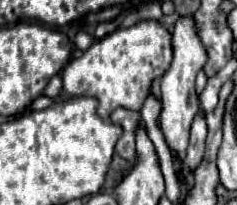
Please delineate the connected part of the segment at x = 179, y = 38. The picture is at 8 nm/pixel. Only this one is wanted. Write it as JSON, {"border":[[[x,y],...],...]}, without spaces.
{"border":[[[180,16],[176,20],[174,32],[172,32],[172,50],[174,58],[166,74],[162,76],[162,112],[160,112],[160,122],[162,122],[162,134],[172,150],[178,152],[180,160],[186,156],[186,146],[188,146],[188,136],[190,136],[190,124],[194,116],[200,112],[198,98],[194,92],[194,80],[196,74],[202,70],[206,64],[206,48],[198,36],[198,24],[194,22],[194,16]]]}

